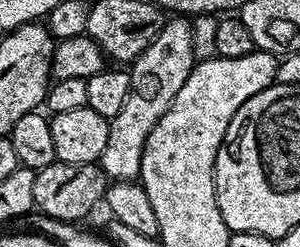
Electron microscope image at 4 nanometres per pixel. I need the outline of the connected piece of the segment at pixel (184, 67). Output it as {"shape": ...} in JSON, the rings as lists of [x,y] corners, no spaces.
{"shape":[[[170,17],[163,22],[160,33],[129,64],[130,84],[128,97],[124,97],[124,105],[120,105],[120,113],[110,120],[108,129],[108,145],[104,145],[104,153],[100,160],[102,171],[110,181],[134,181],[142,174],[142,158],[148,141],[148,133],[160,121],[166,110],[172,105],[176,93],[180,93],[180,85],[188,81],[194,64],[192,49],[191,20],[186,17]]]}

